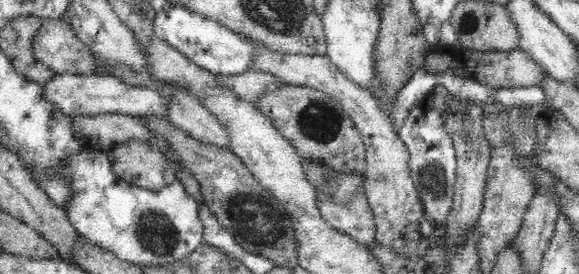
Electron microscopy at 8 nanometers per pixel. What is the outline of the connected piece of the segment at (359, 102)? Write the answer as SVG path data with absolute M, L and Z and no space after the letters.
M257 40L250 41L254 41L254 56L250 69L270 73L286 85L321 90L330 98L340 101L344 114L355 122L366 150L366 194L374 214L377 231L375 242L392 247L398 254L423 256L433 238L425 239L421 234L421 221L425 216L425 210L409 170L409 153L404 141L400 140L400 135L396 133L392 119L381 109L378 100L369 90L358 86L340 72L330 62L327 54L284 54L268 50Z

